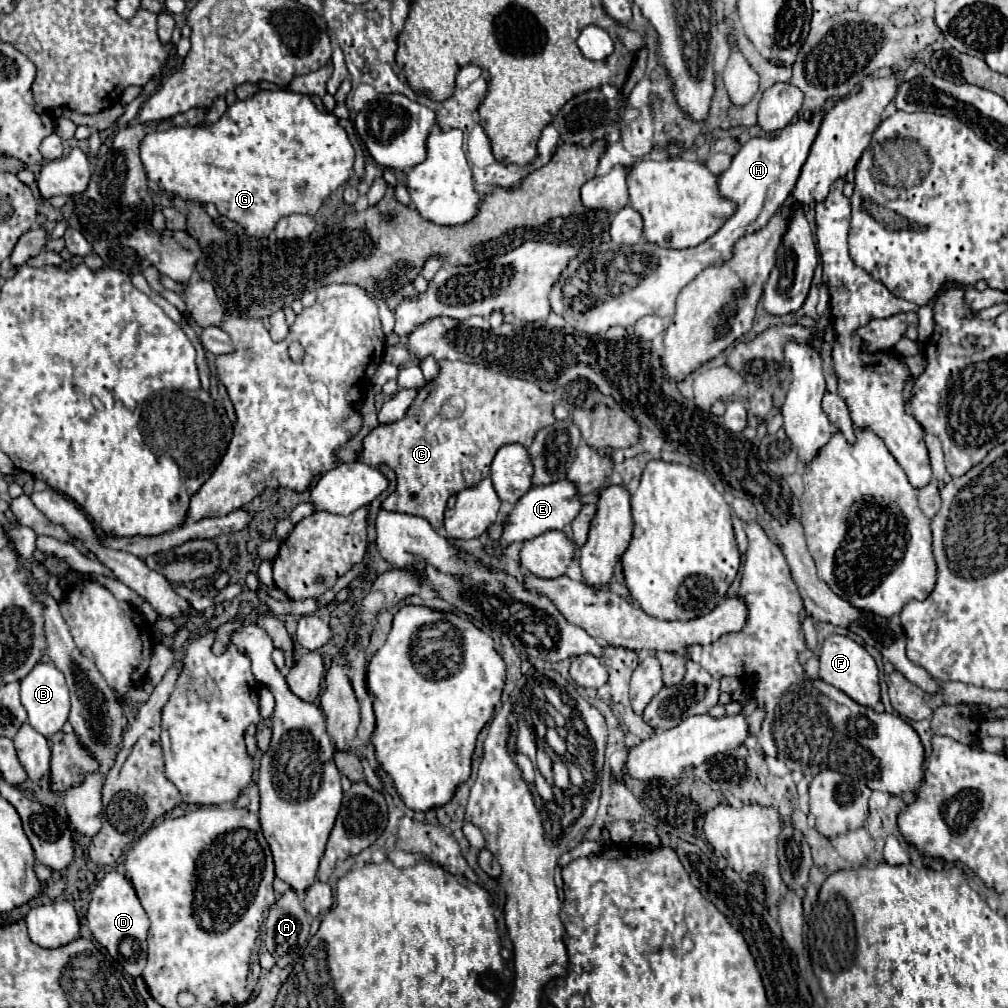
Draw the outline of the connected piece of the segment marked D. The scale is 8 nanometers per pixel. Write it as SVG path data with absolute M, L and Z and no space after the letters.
M108 872L98 882L98 886L92 890L86 920L94 938L110 952L114 960L122 964L124 972L128 972L132 978L140 976L146 966L146 934L150 922L132 884L122 872Z

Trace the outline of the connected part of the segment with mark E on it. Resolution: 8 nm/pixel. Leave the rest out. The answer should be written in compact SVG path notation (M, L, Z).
M560 480L560 482L548 484L548 486L534 486L534 488L530 488L530 492L526 492L514 504L514 508L504 518L500 546L506 548L512 542L524 542L524 540L530 540L534 536L540 536L548 530L562 530L564 524L570 524L576 518L580 506L582 504L580 504L580 496L576 492L576 486L568 480Z

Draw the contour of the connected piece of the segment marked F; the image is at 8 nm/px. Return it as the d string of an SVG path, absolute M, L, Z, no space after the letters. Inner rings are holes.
M830 636L824 640L820 650L820 678L834 688L848 694L854 702L862 706L874 708L880 700L880 686L878 686L878 668L874 658L852 638L846 636Z

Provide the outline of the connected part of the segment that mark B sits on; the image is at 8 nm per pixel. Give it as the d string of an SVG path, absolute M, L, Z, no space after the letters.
M38 662L32 668L32 672L20 680L20 698L22 698L22 706L28 712L28 722L46 738L62 730L62 724L68 720L68 712L70 712L70 698L68 698L68 686L64 674L50 664L52 662Z

